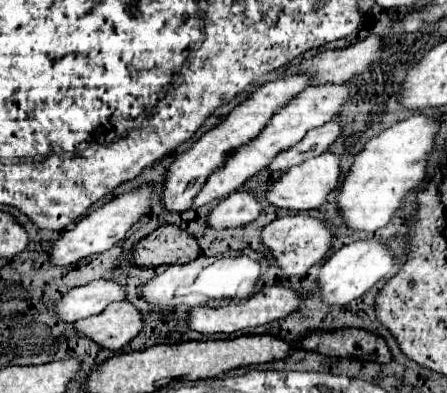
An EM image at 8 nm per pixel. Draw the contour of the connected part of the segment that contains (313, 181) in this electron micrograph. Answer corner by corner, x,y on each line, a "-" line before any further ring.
325,152
309,162
289,168
279,180
275,180
269,190
267,198
277,208
291,208
291,210
313,210
327,202
327,196
339,186
341,178
341,156
333,152

